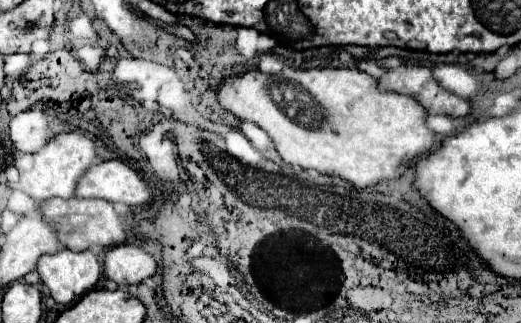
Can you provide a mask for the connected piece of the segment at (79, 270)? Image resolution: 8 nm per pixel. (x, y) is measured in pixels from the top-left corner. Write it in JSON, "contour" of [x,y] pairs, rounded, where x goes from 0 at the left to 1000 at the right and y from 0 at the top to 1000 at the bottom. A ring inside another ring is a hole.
{"contour":[[[119,771],[107,789],[81,789],[69,839],[77,845],[81,870],[96,895],[100,926],[107,938],[131,944],[131,938],[154,926],[169,895],[177,895],[188,876],[192,851],[196,851],[196,808],[192,808],[192,789],[180,783],[180,777],[146,783],[146,777],[134,777],[134,771]]]}

